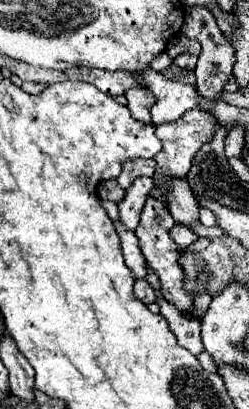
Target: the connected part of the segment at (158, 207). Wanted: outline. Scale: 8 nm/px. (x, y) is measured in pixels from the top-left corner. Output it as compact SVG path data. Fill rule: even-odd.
M147 197L145 201L145 207L143 207L143 213L141 213L141 221L135 229L135 235L139 239L139 249L147 261L147 267L153 269L161 281L161 293L167 301L171 301L179 311L183 313L189 313L191 305L193 305L193 297L187 295L183 291L183 271L179 267L179 247L175 245L175 241L169 237L169 229L175 225L169 209L165 209L165 203L161 199L155 199L155 197Z

